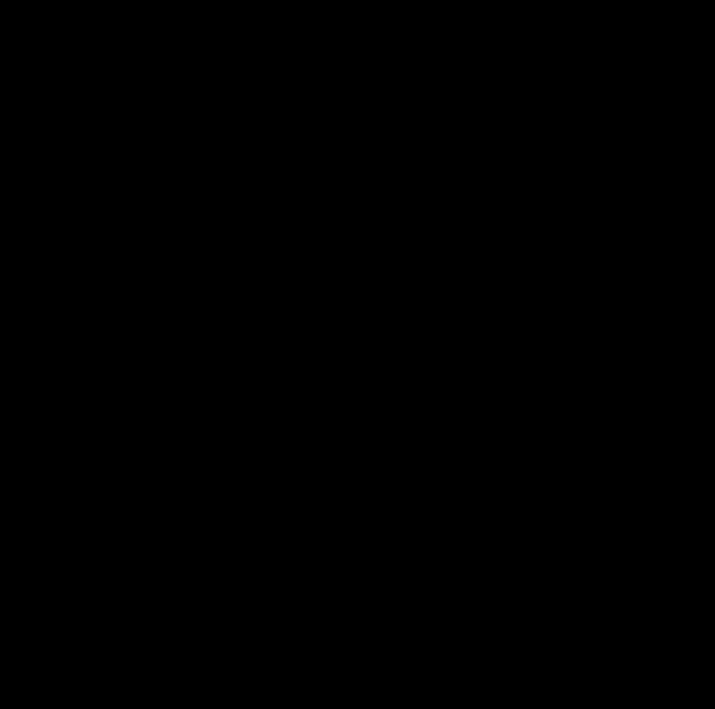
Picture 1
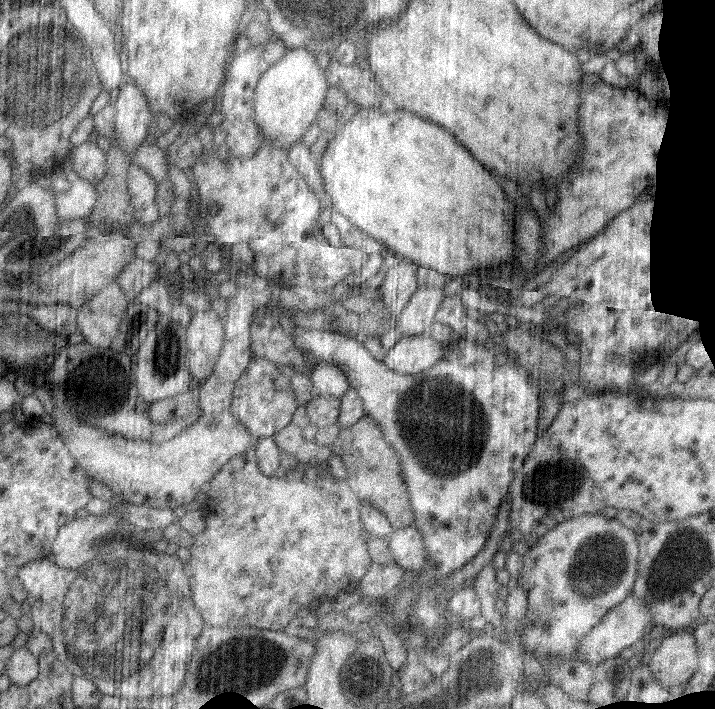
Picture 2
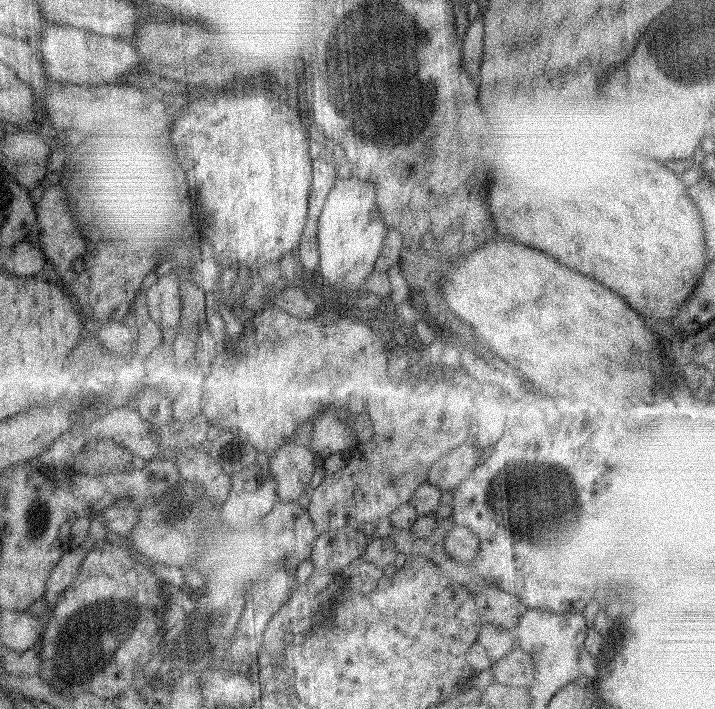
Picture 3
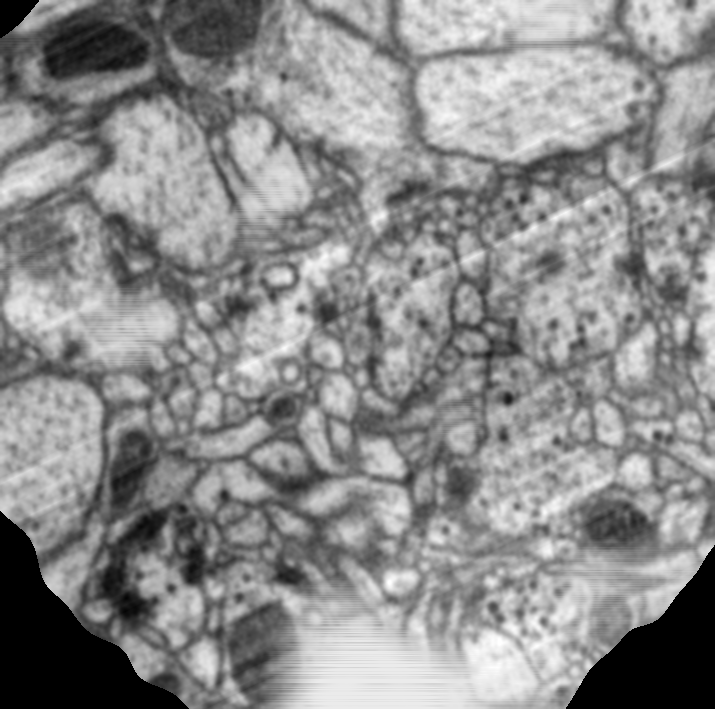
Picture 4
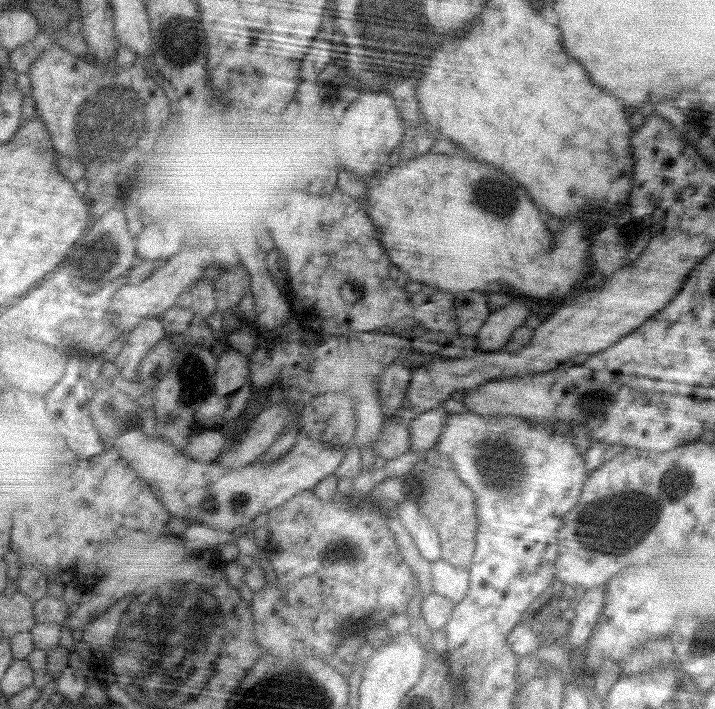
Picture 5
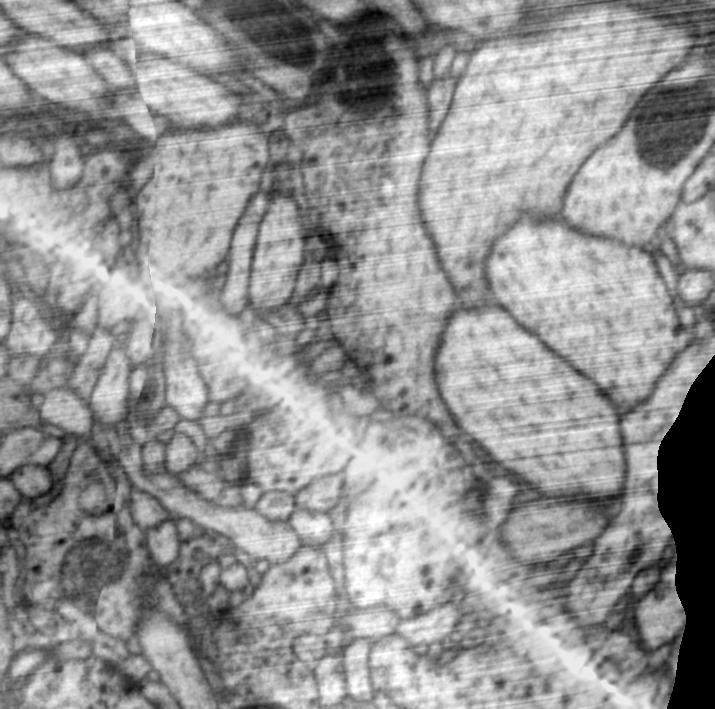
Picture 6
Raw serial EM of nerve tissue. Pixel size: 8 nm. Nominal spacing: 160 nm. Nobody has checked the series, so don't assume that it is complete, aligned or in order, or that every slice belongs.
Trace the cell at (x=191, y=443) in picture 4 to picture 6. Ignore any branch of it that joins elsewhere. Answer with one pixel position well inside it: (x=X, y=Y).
(x=277, y=541)

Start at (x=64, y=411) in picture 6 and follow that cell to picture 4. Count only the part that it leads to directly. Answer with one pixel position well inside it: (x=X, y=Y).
(x=209, y=415)

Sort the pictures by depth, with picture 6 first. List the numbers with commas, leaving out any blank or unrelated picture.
6, 4, 3, 2, 5

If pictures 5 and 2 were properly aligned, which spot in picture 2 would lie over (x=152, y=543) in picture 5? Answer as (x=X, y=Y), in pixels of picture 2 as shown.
(x=95, y=515)

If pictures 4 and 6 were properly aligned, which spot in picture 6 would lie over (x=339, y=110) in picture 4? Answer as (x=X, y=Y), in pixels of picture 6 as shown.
(x=371, y=241)

